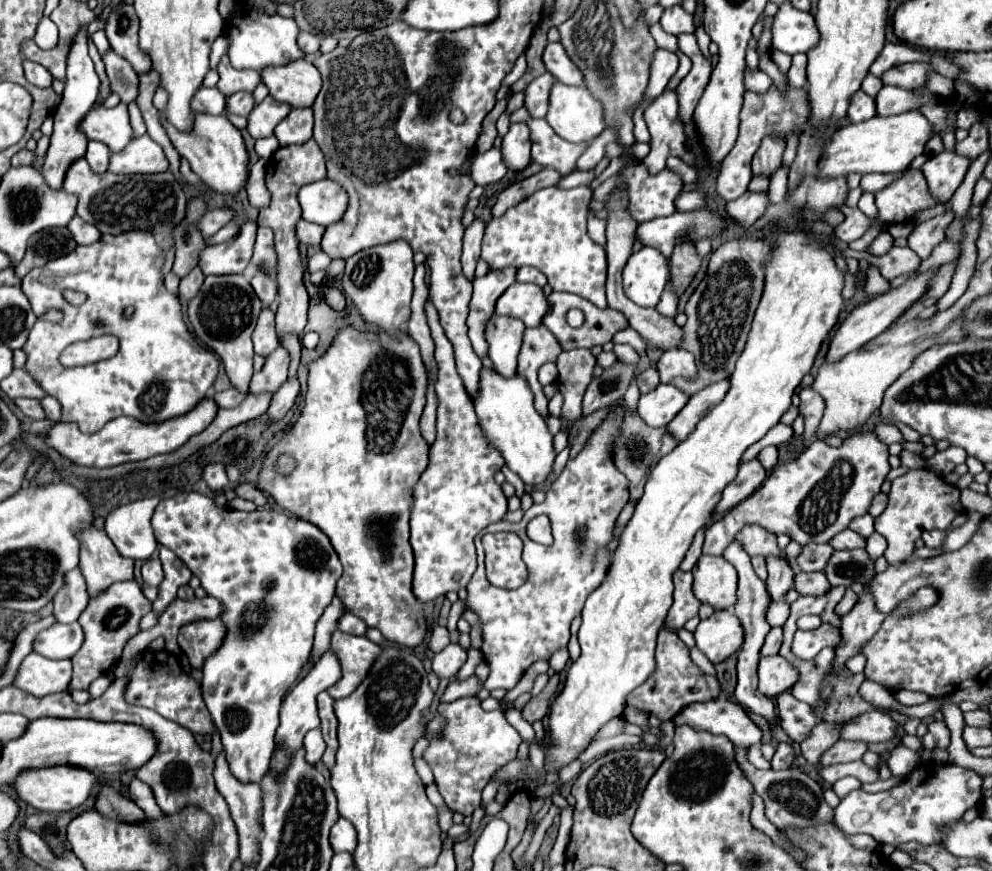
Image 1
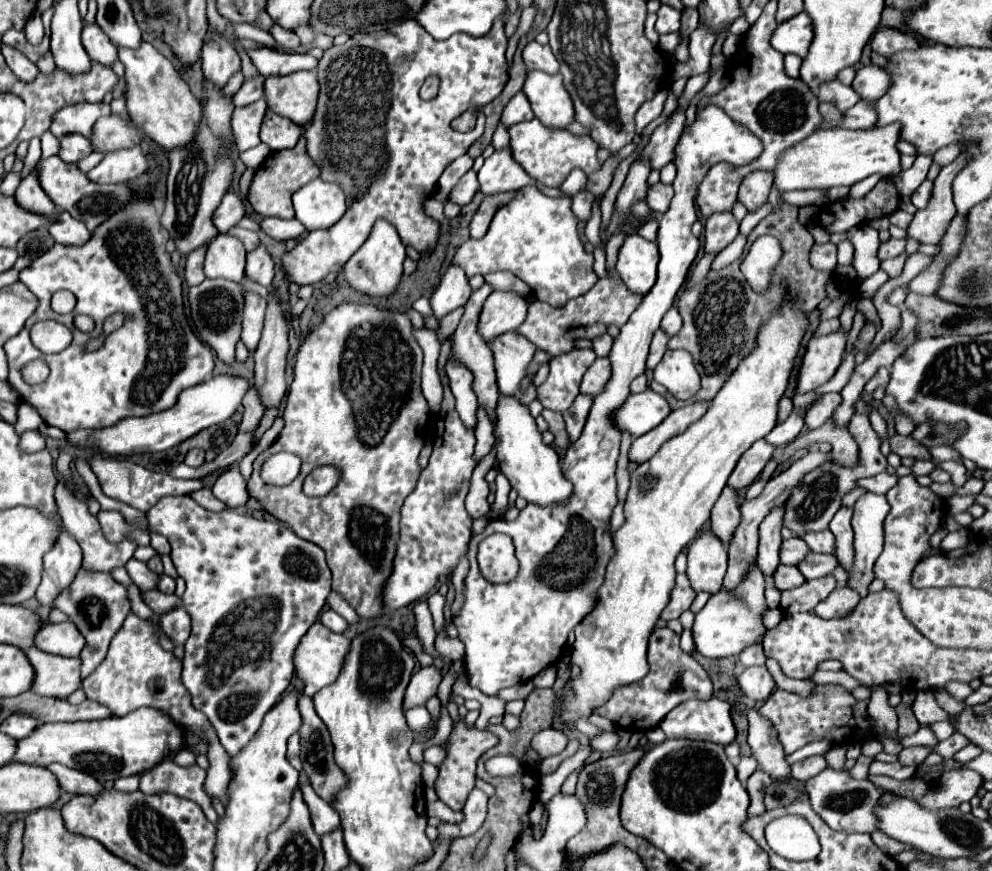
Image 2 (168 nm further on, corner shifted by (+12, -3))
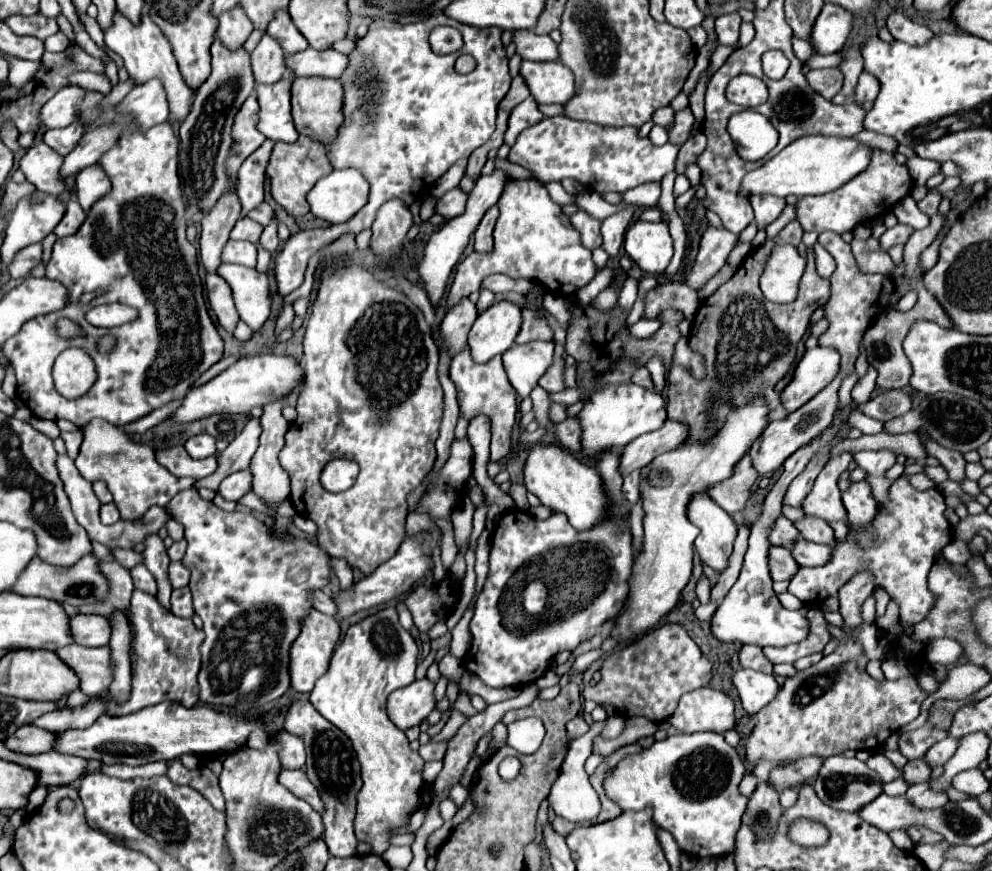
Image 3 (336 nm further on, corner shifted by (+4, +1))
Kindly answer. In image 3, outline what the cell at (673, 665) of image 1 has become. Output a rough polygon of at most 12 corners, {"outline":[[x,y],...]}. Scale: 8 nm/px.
{"outline":[[680,624],[606,656],[584,698],[622,718],[668,720],[708,686]]}

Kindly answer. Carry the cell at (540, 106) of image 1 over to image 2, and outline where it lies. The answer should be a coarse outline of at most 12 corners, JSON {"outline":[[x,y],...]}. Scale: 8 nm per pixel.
{"outline":[[522,92],[506,104],[502,124],[506,128],[532,120],[534,112]]}

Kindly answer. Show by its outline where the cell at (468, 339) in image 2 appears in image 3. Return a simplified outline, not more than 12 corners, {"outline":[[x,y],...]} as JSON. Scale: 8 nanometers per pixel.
{"outline":[[468,346],[450,378],[466,420],[492,420],[490,462],[510,452],[518,398],[502,368],[472,362]]}

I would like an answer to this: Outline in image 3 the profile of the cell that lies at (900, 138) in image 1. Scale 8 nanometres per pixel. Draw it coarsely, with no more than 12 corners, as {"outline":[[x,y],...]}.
{"outline":[[804,136],[746,174],[744,196],[826,194],[866,170],[872,146]]}

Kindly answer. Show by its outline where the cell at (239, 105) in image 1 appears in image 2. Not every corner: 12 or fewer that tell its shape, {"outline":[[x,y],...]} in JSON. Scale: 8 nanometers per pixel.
{"outline":[[264,76],[246,78],[234,94],[236,106],[246,106],[264,96]]}

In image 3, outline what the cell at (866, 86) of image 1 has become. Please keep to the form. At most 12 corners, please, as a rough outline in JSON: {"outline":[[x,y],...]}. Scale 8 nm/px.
{"outline":[[814,53],[806,62],[811,69],[837,68],[840,53]]}

